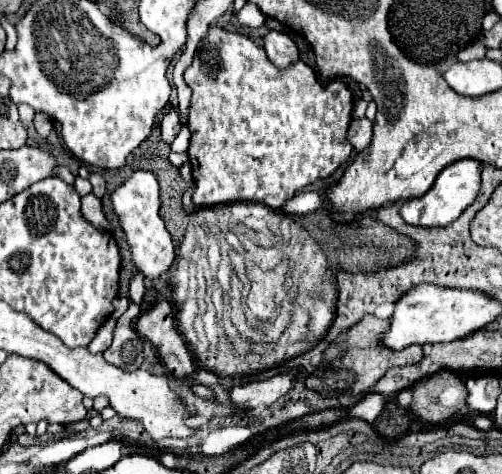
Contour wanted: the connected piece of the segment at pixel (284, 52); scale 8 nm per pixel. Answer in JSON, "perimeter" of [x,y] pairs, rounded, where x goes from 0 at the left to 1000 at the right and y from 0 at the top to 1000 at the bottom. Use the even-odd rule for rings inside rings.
{"perimeter":[[[538,63],[526,76],[526,105],[530,105],[538,131],[550,135],[554,143],[574,143],[574,135],[582,135],[582,131],[594,127],[594,101],[590,101],[590,93],[566,68]]]}

